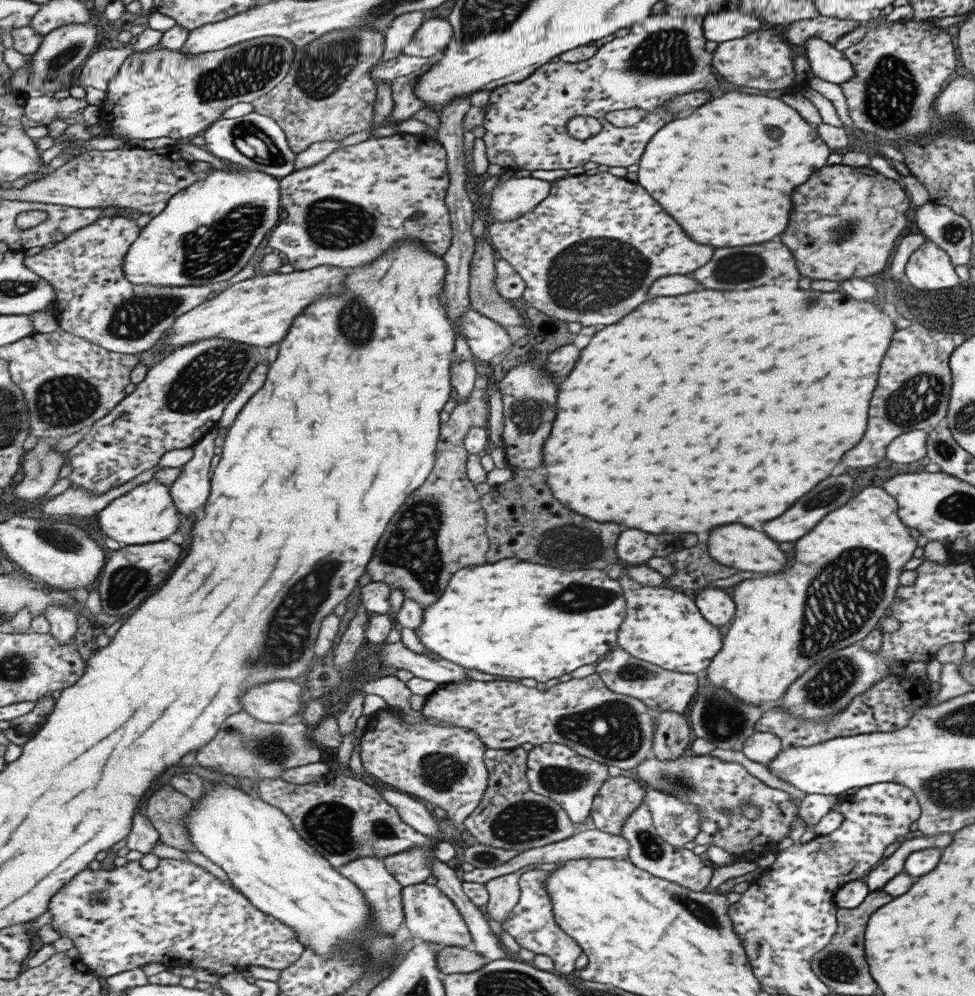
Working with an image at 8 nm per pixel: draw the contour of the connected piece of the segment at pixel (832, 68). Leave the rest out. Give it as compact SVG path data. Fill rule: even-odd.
M819 37L804 42L804 53L813 76L841 86L854 75L851 63L842 51Z

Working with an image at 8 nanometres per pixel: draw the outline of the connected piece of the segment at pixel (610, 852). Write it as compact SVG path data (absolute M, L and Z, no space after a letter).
M580 829L576 830L575 834L569 837L569 839L545 845L539 848L530 848L529 850L519 853L515 858L501 864L501 866L495 868L474 868L472 871L464 872L462 879L464 882L479 882L481 884L486 884L494 878L505 876L506 874L513 874L529 864L546 863L546 862L558 862L568 861L576 858L610 858L619 859L628 854L628 849L623 846L619 839L614 839L611 834L605 832L591 829Z

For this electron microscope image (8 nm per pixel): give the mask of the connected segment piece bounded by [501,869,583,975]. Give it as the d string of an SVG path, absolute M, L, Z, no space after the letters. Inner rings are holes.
M531 869L521 875L520 887L522 895L520 901L501 926L521 948L532 950L535 954L549 956L552 960L553 971L560 975L568 975L573 972L575 961L583 950L571 936L567 936L556 925L555 914L552 912L552 903L549 900L546 888L544 888L544 880L547 875L547 871L537 869Z

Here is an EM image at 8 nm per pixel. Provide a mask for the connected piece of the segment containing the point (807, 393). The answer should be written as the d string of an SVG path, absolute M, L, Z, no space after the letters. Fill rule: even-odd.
M757 286L749 290L699 290L683 296L657 296L639 304L617 324L595 332L591 342L581 350L567 380L561 382L561 412L557 412L549 444L542 447L542 466L548 470L549 492L562 505L591 520L619 522L649 534L707 532L711 526L731 522L759 526L779 516L817 482L827 478L841 456L861 440L879 362L896 331L889 314L883 314L867 300L853 300L841 292Z

